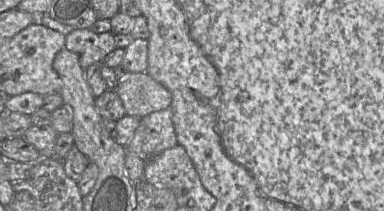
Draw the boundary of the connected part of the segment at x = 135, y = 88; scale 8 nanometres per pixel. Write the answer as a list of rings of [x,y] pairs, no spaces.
[[[146,72],[129,73],[114,89],[125,108],[126,115],[144,116],[170,107],[170,91]]]

